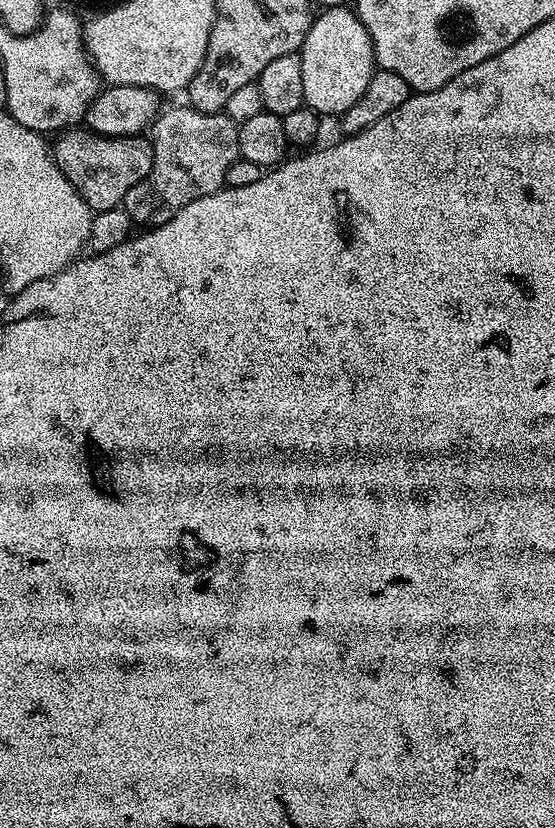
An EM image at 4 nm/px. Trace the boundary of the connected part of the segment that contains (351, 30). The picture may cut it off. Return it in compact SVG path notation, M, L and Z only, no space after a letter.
M351 7L324 8L321 13L313 19L298 53L302 62L302 94L305 105L321 117L339 118L362 98L377 67L376 55L370 34L366 34L366 28Z

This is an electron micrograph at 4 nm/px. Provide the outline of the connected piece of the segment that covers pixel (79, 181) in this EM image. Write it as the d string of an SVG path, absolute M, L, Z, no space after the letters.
M68 130L54 144L56 164L93 213L123 205L130 186L138 186L152 169L152 142L147 135L104 136L91 130Z

